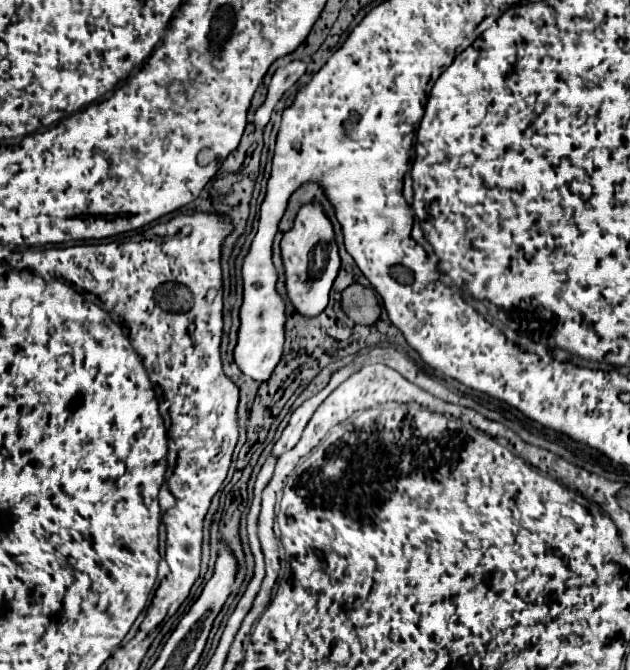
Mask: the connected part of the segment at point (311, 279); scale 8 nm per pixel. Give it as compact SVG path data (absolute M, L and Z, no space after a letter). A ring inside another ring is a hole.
M308 204L300 208L294 226L284 234L280 242L280 254L286 276L286 292L294 310L304 318L318 316L328 304L328 294L340 268L334 230L320 206Z

